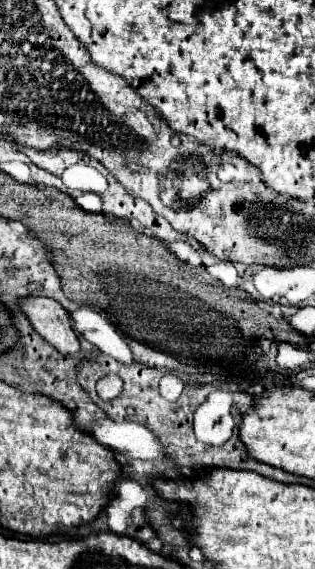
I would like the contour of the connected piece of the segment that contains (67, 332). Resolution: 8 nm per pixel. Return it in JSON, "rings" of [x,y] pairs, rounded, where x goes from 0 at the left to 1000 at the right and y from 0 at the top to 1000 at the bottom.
{"rings":[[[95,518],[63,525],[63,543],[89,557],[95,571],[121,582],[121,589],[190,620],[241,624],[254,617],[254,603],[229,582],[229,564],[184,529],[159,522]]]}

